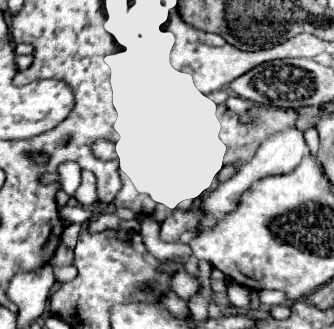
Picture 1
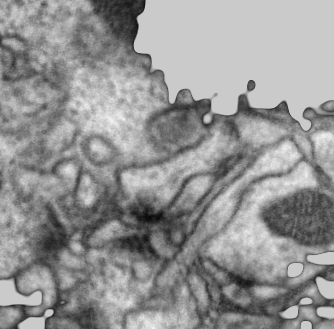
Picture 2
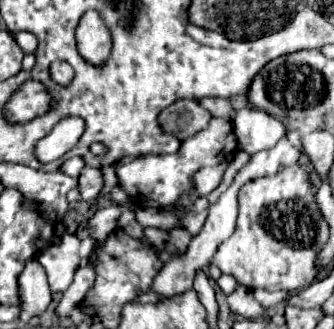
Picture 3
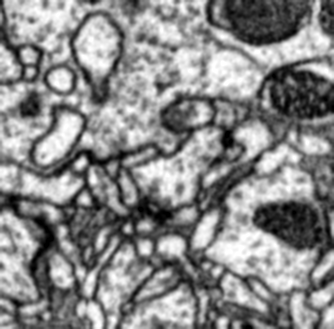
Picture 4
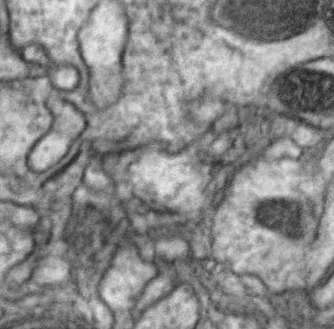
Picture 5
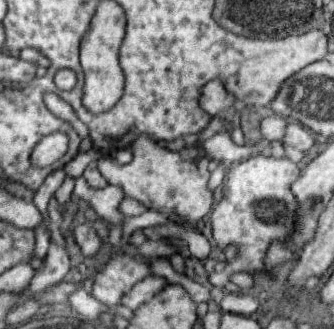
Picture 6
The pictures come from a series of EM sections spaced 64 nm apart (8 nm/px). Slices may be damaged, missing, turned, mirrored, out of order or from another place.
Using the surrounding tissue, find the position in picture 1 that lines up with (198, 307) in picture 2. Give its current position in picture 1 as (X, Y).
(200, 311)

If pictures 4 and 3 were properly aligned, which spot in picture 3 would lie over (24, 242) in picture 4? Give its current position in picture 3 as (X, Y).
(16, 241)

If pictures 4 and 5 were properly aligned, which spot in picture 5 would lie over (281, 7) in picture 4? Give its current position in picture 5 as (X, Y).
(285, 7)

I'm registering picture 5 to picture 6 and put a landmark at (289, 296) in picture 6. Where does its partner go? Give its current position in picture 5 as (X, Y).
(287, 297)

